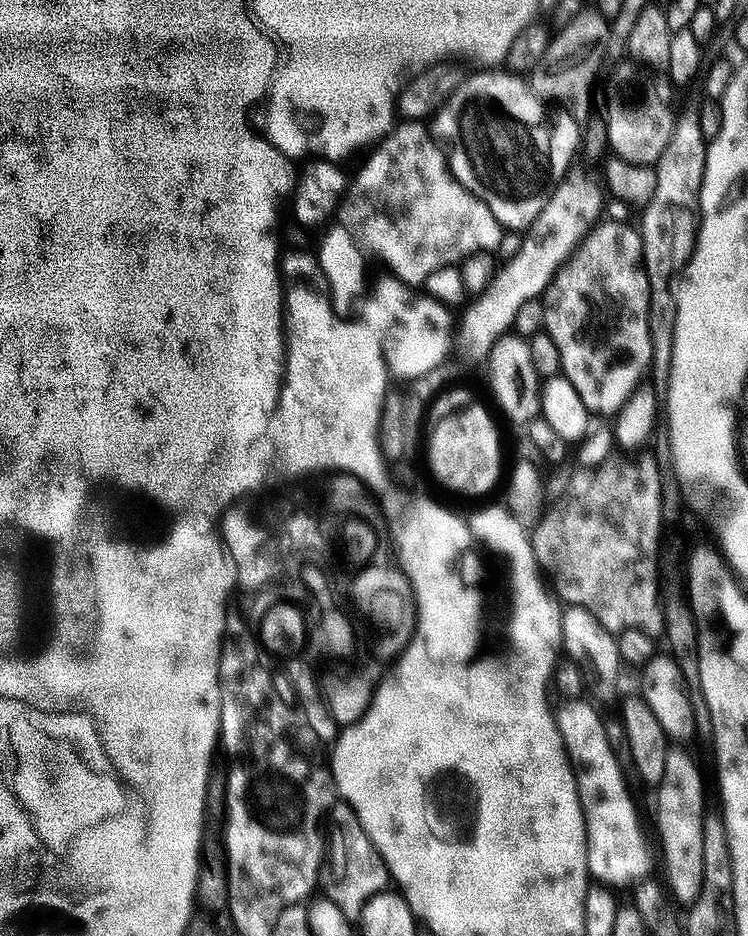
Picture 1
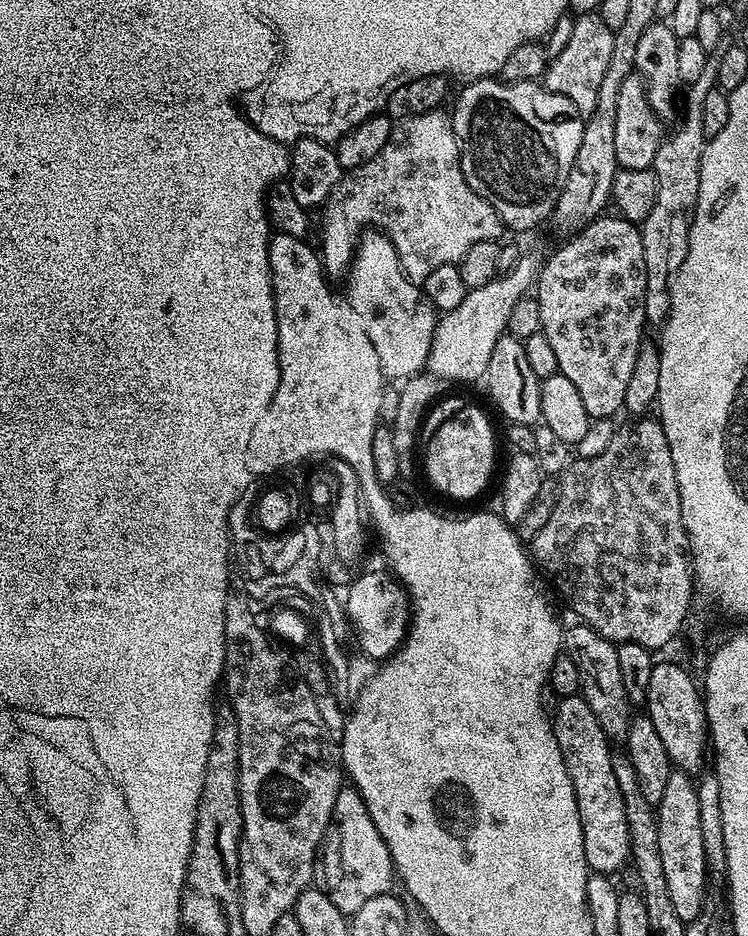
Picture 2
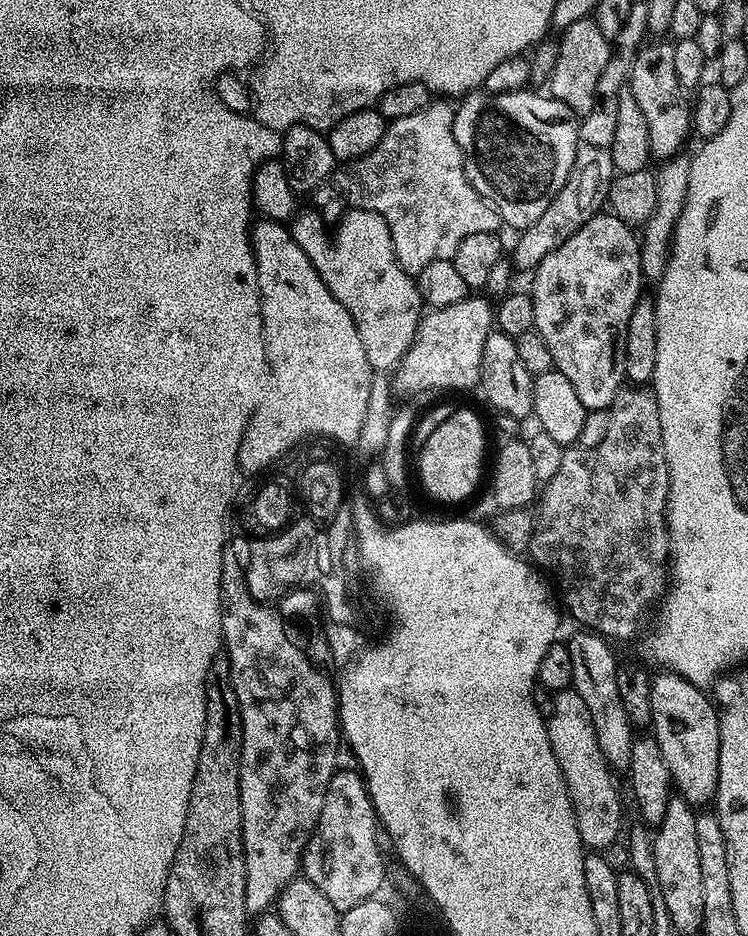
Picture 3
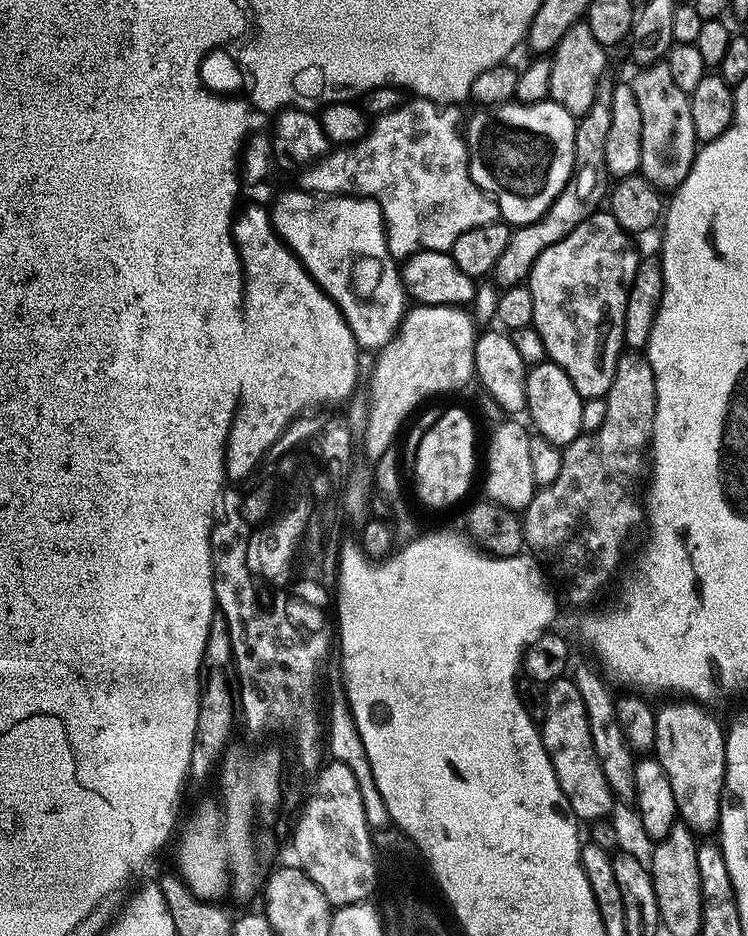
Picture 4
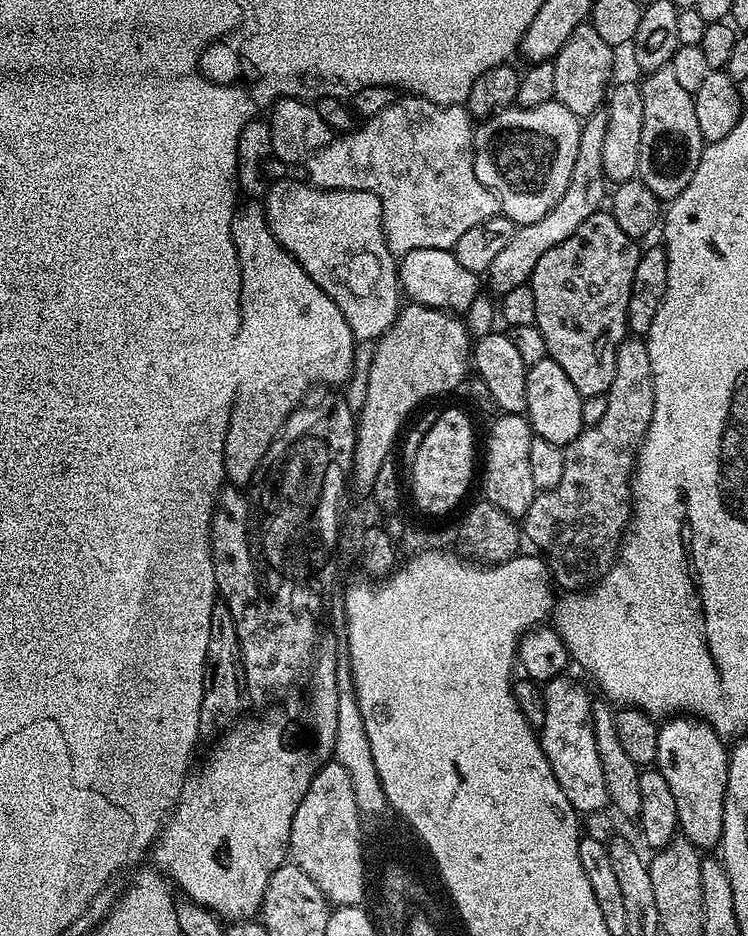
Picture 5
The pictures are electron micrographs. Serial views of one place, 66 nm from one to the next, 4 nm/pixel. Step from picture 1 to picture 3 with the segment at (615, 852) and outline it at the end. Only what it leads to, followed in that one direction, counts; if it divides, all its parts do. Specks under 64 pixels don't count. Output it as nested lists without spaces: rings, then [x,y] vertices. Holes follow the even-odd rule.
[[[565,690],[563,692],[555,693],[551,697],[552,699],[552,713],[549,711],[546,716],[546,723],[548,726],[548,737],[550,738],[550,746],[554,750],[554,758],[558,758],[558,766],[562,770],[564,775],[564,781],[568,787],[568,797],[572,800],[572,809],[576,811],[576,825],[578,826],[578,834],[580,835],[580,841],[584,843],[585,849],[588,850],[608,850],[612,843],[616,839],[621,839],[622,830],[620,834],[620,792],[616,789],[616,784],[612,781],[612,776],[614,777],[613,769],[608,767],[606,758],[602,754],[602,750],[598,744],[598,734],[594,732],[594,722],[590,720],[590,710],[586,710],[586,702],[582,702],[582,698],[578,698],[578,694],[574,690]]]

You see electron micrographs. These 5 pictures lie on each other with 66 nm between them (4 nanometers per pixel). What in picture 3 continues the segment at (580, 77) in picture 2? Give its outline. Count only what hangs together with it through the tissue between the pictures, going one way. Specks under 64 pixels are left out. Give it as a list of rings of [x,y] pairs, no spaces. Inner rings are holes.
[[[587,18],[574,22],[569,28],[563,29],[560,40],[560,53],[556,56],[556,65],[552,68],[551,96],[570,106],[577,117],[590,114],[596,105],[598,78],[602,78],[602,70],[606,70],[606,62],[614,51],[609,37],[604,36],[596,25],[595,19]]]

